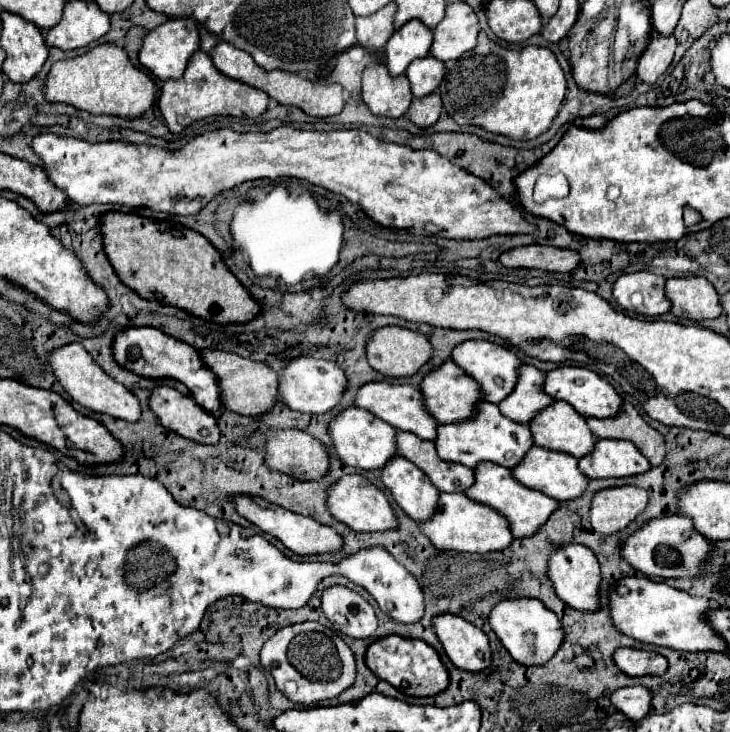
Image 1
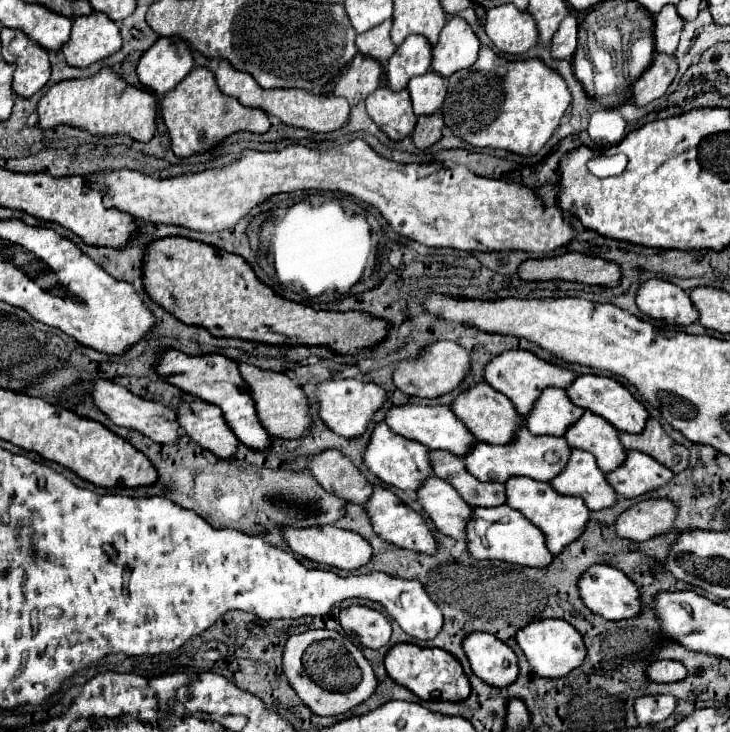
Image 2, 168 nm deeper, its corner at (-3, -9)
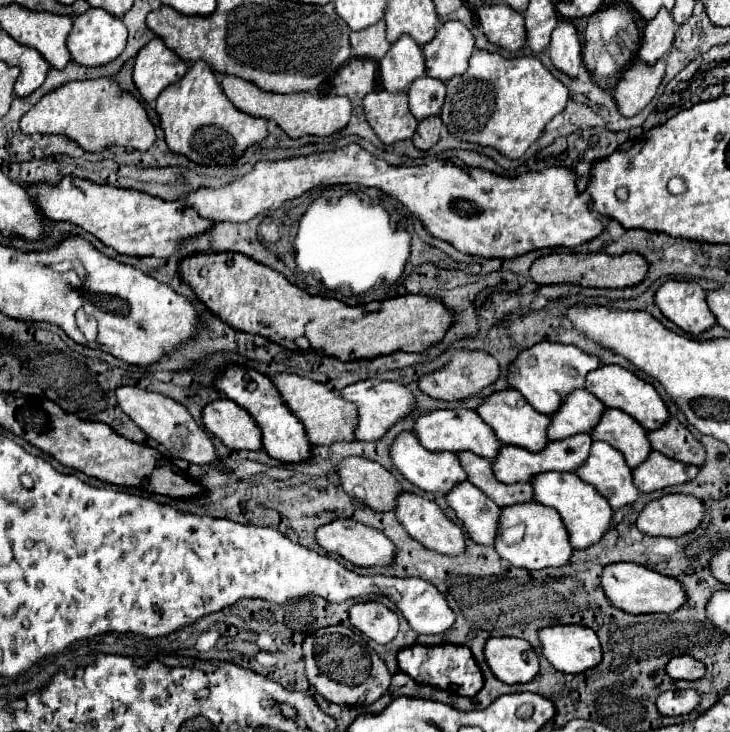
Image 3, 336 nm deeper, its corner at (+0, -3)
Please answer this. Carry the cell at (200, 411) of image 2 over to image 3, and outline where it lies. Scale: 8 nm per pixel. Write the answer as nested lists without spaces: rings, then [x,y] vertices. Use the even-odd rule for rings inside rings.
[[[213,400],[201,410],[207,432],[219,438],[231,450],[261,450],[261,432],[253,418],[231,400]]]

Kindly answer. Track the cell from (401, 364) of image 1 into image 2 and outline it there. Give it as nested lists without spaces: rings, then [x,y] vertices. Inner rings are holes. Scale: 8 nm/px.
[[[438,340],[432,346],[428,346],[416,360],[400,362],[394,372],[394,384],[408,396],[438,398],[456,390],[470,374],[470,368],[470,354],[462,346],[458,346],[456,342]]]

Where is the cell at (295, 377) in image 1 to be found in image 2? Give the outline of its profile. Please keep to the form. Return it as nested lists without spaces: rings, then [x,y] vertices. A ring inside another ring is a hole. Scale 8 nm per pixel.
[[[326,380],[322,384],[318,384],[316,396],[320,400],[320,420],[334,430],[336,434],[344,436],[344,438],[360,438],[368,424],[372,422],[372,416],[384,406],[384,402],[388,400],[388,392],[374,384],[374,382],[362,382],[362,380]]]

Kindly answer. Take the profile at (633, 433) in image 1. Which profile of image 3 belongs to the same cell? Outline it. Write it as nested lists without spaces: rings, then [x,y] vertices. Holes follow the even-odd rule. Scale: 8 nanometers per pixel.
[[[671,418],[669,424],[665,424],[663,428],[649,432],[647,438],[651,440],[653,450],[657,450],[673,460],[679,460],[683,464],[699,466],[705,460],[703,446],[675,418]]]

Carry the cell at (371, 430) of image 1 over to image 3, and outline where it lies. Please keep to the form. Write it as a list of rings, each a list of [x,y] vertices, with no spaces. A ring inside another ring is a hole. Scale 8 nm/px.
[[[401,432],[393,440],[389,448],[389,456],[393,462],[393,468],[397,468],[413,486],[427,490],[427,492],[449,492],[457,482],[467,480],[465,470],[459,466],[457,456],[453,452],[431,452],[419,444],[419,440],[411,432]]]

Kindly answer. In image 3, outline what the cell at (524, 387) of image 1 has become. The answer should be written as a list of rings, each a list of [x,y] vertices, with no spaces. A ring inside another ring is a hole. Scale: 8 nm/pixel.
[[[587,390],[571,392],[563,402],[563,408],[551,416],[551,428],[547,428],[547,436],[551,440],[569,438],[579,432],[589,432],[603,414],[605,406]]]

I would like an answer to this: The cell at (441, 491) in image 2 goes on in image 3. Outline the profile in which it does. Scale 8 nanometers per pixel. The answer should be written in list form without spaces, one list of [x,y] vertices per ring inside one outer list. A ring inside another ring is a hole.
[[[459,482],[449,494],[445,494],[445,502],[473,542],[485,546],[493,544],[497,536],[499,506],[491,498],[487,498],[471,482]]]

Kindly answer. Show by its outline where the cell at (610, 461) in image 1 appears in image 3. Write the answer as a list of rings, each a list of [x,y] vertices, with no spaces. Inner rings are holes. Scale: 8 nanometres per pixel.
[[[651,452],[651,456],[647,456],[645,464],[639,464],[639,468],[631,470],[635,486],[641,492],[653,492],[653,490],[661,490],[665,486],[683,484],[687,480],[693,480],[697,472],[699,472],[697,466],[689,466],[689,464],[671,460],[671,458],[663,456],[661,452]]]

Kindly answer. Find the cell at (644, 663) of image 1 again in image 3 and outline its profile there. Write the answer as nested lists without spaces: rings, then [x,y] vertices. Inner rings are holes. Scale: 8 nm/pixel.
[[[687,654],[671,658],[669,664],[665,666],[665,670],[675,680],[697,680],[703,676],[703,664]]]

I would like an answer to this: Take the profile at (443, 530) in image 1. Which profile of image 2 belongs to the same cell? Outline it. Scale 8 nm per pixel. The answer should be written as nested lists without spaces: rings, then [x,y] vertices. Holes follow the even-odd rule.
[[[498,506],[498,508],[476,508],[474,510],[476,518],[484,518],[484,520],[492,520],[494,524],[488,528],[488,532],[484,534],[484,542],[488,548],[488,556],[480,556],[478,546],[474,546],[474,538],[472,538],[472,526],[468,526],[468,550],[474,558],[486,558],[486,560],[502,560],[502,562],[512,562],[512,564],[520,564],[520,566],[528,566],[528,568],[548,568],[554,560],[554,554],[548,550],[546,546],[546,536],[544,532],[534,526],[530,520],[526,520],[518,510],[510,508],[510,506]]]

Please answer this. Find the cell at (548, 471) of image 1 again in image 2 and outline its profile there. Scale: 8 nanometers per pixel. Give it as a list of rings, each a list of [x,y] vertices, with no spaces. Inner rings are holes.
[[[574,450],[568,468],[558,478],[550,480],[550,484],[560,494],[584,498],[590,510],[612,508],[618,502],[618,494],[606,480],[596,458],[584,450]]]

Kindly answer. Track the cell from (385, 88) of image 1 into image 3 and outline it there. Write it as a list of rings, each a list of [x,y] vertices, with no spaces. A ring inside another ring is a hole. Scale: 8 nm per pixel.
[[[387,90],[369,92],[363,98],[365,118],[379,136],[381,142],[393,144],[399,140],[407,140],[415,134],[417,120],[409,112],[409,102],[405,92],[391,94]]]

